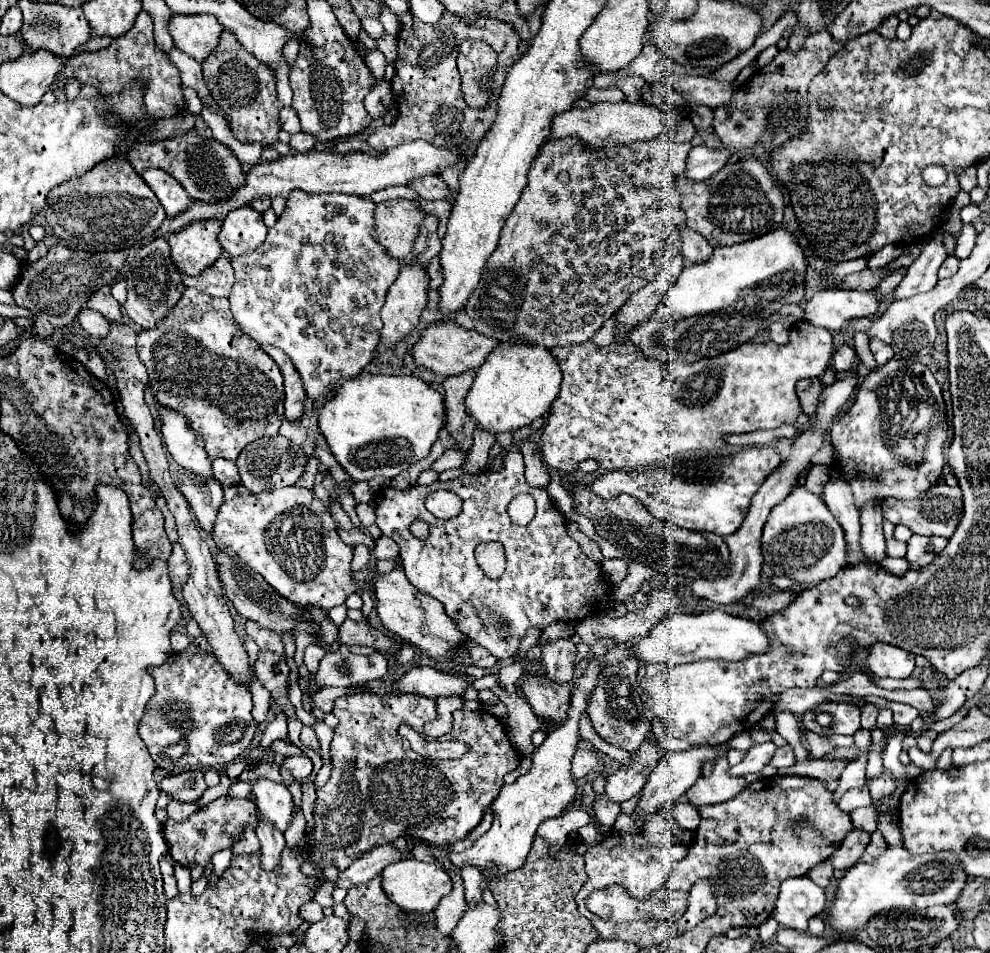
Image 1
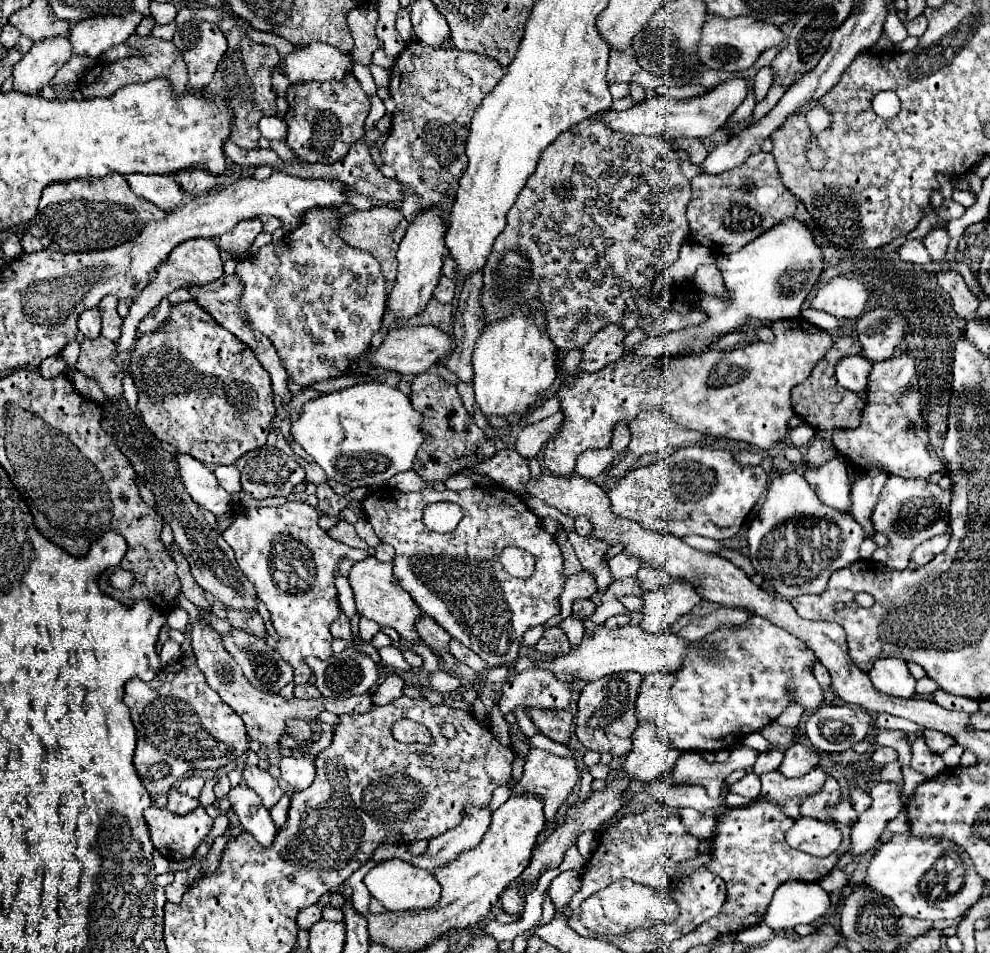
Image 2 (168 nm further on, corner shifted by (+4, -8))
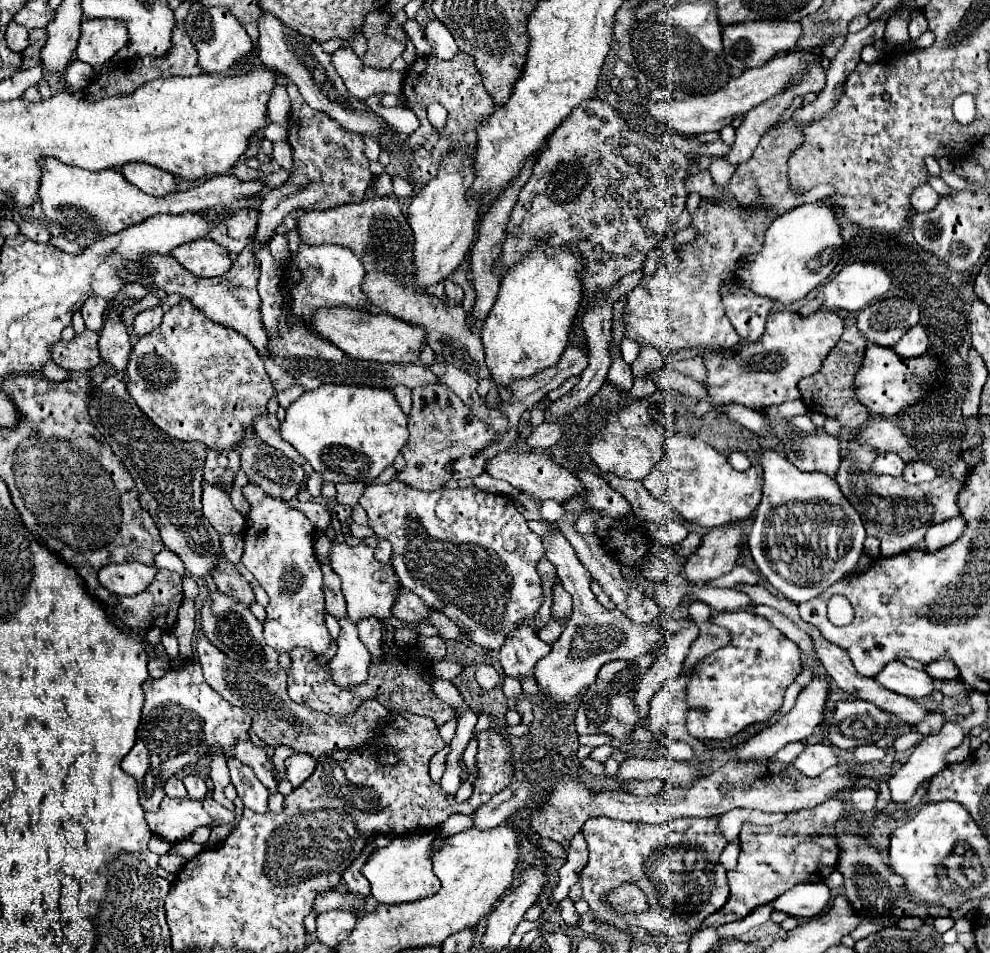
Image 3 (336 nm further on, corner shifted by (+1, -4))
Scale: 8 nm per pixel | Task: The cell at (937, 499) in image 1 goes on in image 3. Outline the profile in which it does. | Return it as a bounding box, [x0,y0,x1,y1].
[836,440,964,556]

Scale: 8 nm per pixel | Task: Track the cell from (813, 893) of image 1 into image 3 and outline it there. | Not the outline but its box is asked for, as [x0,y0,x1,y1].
[772,882,830,918]

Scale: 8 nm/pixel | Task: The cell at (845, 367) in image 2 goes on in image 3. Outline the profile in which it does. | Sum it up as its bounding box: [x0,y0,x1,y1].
[856,344,946,418]

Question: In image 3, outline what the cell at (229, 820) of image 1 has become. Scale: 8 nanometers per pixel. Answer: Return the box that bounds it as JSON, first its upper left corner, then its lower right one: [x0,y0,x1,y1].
[146,796,208,844]

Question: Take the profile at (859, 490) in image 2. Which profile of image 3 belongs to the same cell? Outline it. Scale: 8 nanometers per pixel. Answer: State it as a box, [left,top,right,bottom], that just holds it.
[874,454,904,476]

